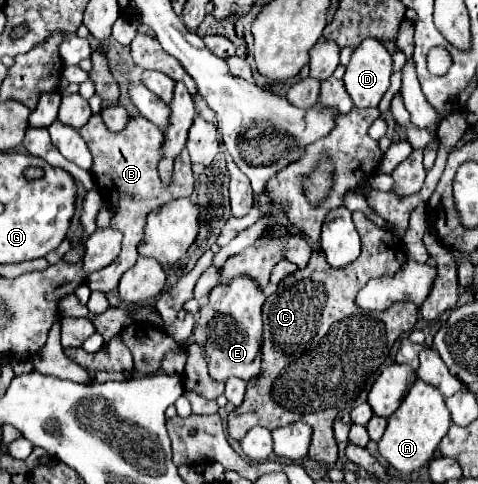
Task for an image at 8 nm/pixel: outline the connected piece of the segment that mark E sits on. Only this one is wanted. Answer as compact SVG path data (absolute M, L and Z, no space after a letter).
M238 277L226 285L216 285L210 291L208 305L200 309L198 323L192 333L194 343L206 347L206 363L214 381L238 377L250 381L260 373L260 343L262 343L262 291L250 277Z

